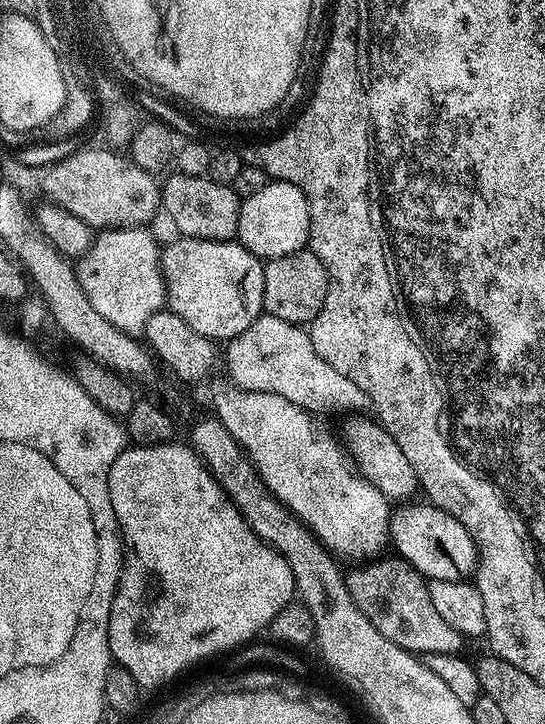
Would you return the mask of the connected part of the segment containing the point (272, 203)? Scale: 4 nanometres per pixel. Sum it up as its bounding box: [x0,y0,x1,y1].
[236,179,310,262]

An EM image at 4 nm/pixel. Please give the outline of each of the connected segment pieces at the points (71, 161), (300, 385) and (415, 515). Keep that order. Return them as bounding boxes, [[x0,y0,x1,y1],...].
[[42,147,162,230],[227,314,372,414],[390,502,478,582]]

